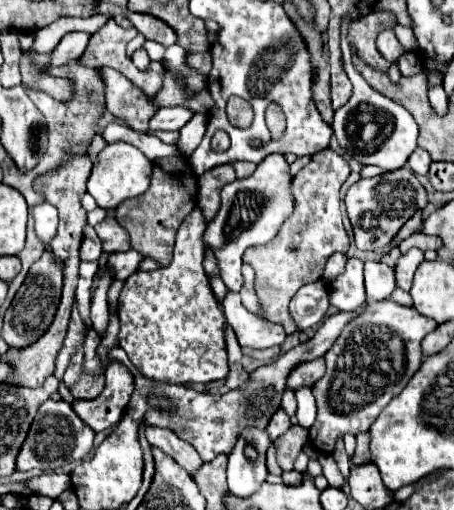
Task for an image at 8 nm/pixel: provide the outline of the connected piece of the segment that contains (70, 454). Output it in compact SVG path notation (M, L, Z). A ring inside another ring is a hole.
M50 399L40 407L40 411L30 427L30 433L22 445L22 451L18 453L18 471L58 469L58 467L66 465L66 461L72 463L76 459L82 459L92 449L92 441L94 441L94 431L88 425L82 425L82 419L74 413L72 405L68 405L66 401Z

